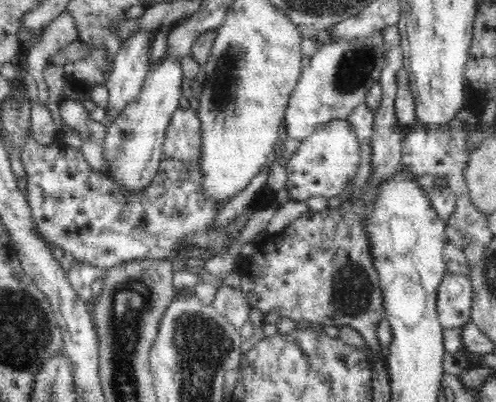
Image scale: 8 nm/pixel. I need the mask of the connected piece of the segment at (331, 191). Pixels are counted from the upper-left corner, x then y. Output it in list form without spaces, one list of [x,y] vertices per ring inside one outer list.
[[[336,119],[320,125],[308,138],[302,139],[298,152],[283,162],[287,169],[285,188],[294,201],[307,201],[310,196],[341,197],[349,188],[360,166],[360,141],[348,119]]]

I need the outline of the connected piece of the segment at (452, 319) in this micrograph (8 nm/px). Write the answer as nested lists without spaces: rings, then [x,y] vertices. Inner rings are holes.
[[[446,273],[439,284],[437,315],[445,328],[457,328],[470,322],[472,287],[469,277]]]

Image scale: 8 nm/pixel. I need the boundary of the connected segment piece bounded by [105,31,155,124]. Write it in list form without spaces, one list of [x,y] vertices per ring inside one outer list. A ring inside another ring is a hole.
[[[139,31],[124,40],[112,64],[105,83],[108,87],[108,104],[105,107],[105,123],[110,124],[118,114],[140,94],[150,66],[150,53],[155,31]]]

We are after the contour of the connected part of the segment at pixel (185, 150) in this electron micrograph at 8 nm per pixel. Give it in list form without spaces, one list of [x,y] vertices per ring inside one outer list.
[[[176,109],[167,126],[167,134],[163,150],[165,159],[198,162],[202,158],[201,122],[194,109]]]

